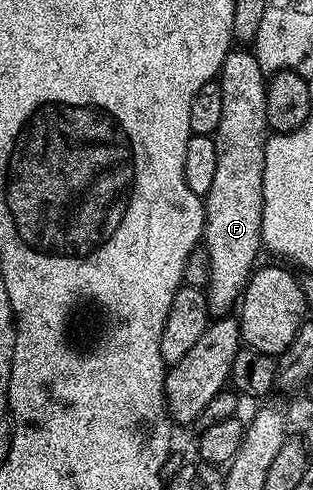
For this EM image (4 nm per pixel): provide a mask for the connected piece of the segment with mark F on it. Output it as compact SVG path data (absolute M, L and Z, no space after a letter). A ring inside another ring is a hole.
M231 49L224 57L224 65L218 70L216 82L220 85L220 93L224 93L224 102L220 125L213 133L216 173L212 189L208 189L204 197L206 220L201 242L208 253L210 266L210 276L204 288L206 304L210 307L211 316L226 317L235 310L246 280L259 262L258 251L263 250L262 182L264 149L268 138L268 75L260 69L253 50Z

